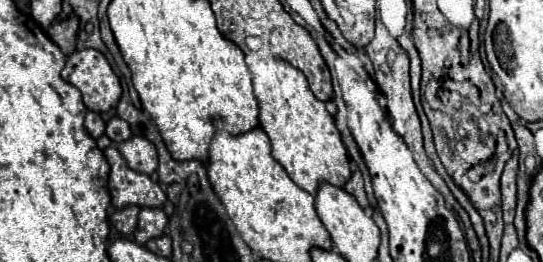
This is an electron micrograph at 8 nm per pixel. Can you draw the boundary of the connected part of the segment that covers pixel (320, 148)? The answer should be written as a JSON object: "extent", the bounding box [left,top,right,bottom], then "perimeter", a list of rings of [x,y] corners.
{"extent":[246,54,352,194],"perimeter":[[[248,54],[246,62],[252,72],[254,96],[260,104],[260,126],[270,138],[272,156],[282,164],[290,180],[310,194],[316,194],[320,184],[344,188],[352,176],[346,146],[334,118],[310,92],[304,74],[284,60],[264,60]]]}

